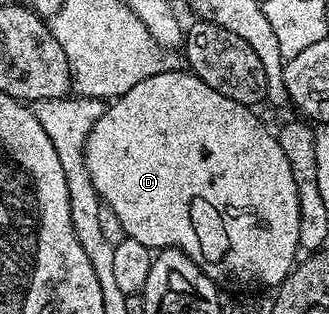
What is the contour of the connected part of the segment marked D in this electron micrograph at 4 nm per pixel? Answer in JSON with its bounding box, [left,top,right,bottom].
[85,70,299,290]

